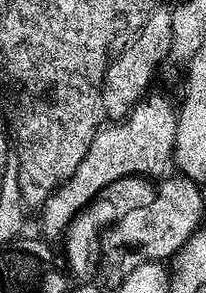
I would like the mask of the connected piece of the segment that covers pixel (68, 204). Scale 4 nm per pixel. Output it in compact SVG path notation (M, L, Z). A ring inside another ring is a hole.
M149 93L123 119L101 126L94 141L90 141L90 149L86 149L86 157L82 157L82 165L78 165L78 169L74 169L74 173L65 183L57 187L44 202L43 238L48 241L59 240L71 219L111 182L127 175L167 176L174 167L177 120L178 107L175 102L168 103L166 96Z

